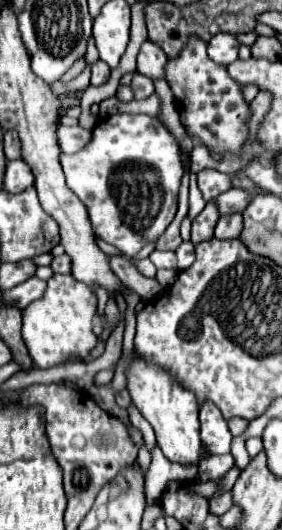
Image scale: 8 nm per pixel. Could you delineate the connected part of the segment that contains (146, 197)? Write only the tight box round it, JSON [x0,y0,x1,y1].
[61,113,183,259]

